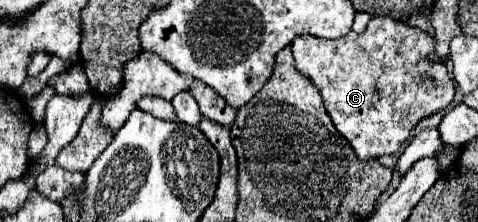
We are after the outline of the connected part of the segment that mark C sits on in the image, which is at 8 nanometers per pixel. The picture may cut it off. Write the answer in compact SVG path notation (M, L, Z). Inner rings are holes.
M372 18L370 26L362 32L350 32L338 40L302 36L292 42L292 52L296 68L304 74L322 94L324 106L336 130L350 142L352 150L360 160L380 158L384 154L394 154L416 128L422 118L428 118L444 110L454 98L454 82L448 76L442 62L426 60L434 52L436 40L424 32L410 28L404 22L394 22L392 18Z

